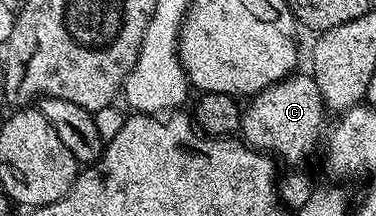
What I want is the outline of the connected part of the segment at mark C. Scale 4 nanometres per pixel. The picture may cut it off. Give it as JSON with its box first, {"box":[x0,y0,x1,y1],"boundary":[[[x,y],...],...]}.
{"box":[239,72,327,164],"boundary":[[[294,72],[289,77],[284,78],[282,82],[276,82],[263,88],[248,99],[249,107],[246,105],[241,111],[239,134],[245,145],[254,150],[260,150],[263,154],[276,156],[282,163],[284,163],[283,161],[293,162],[289,164],[304,163],[301,161],[316,148],[317,141],[321,138],[321,129],[325,126],[325,117],[327,117],[325,102],[321,98],[321,93],[315,84],[312,73],[301,73]]]}

